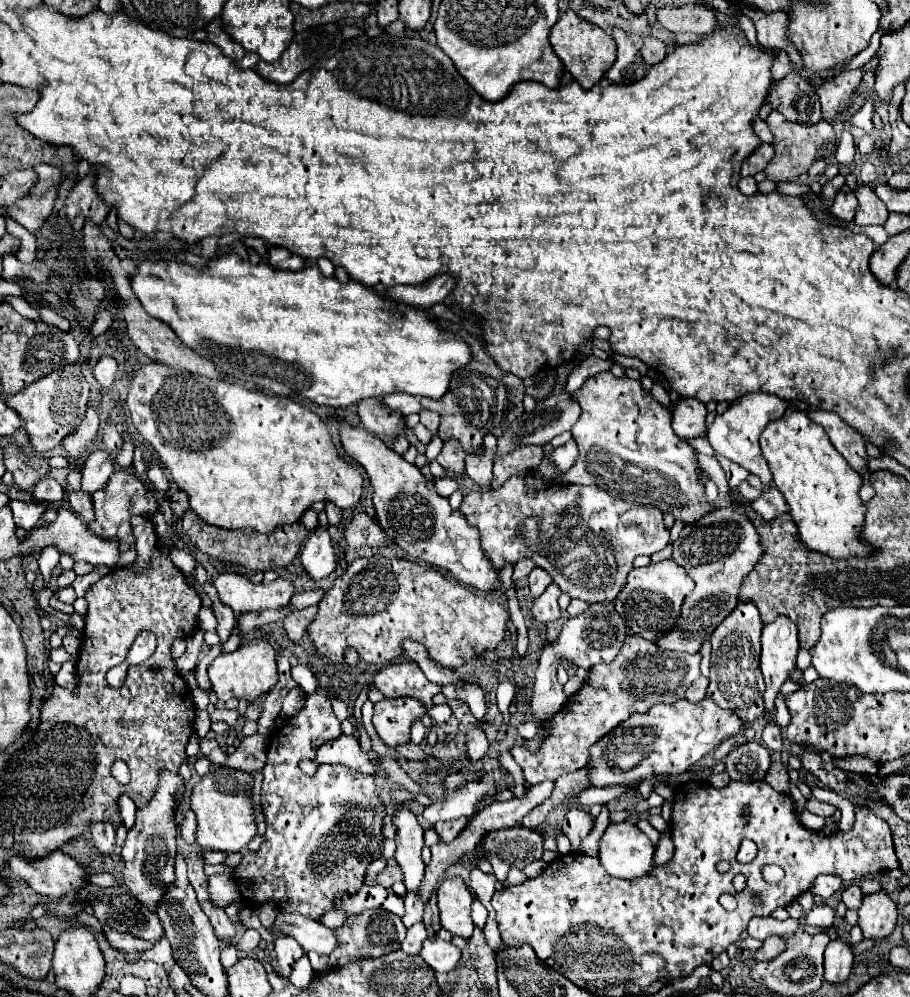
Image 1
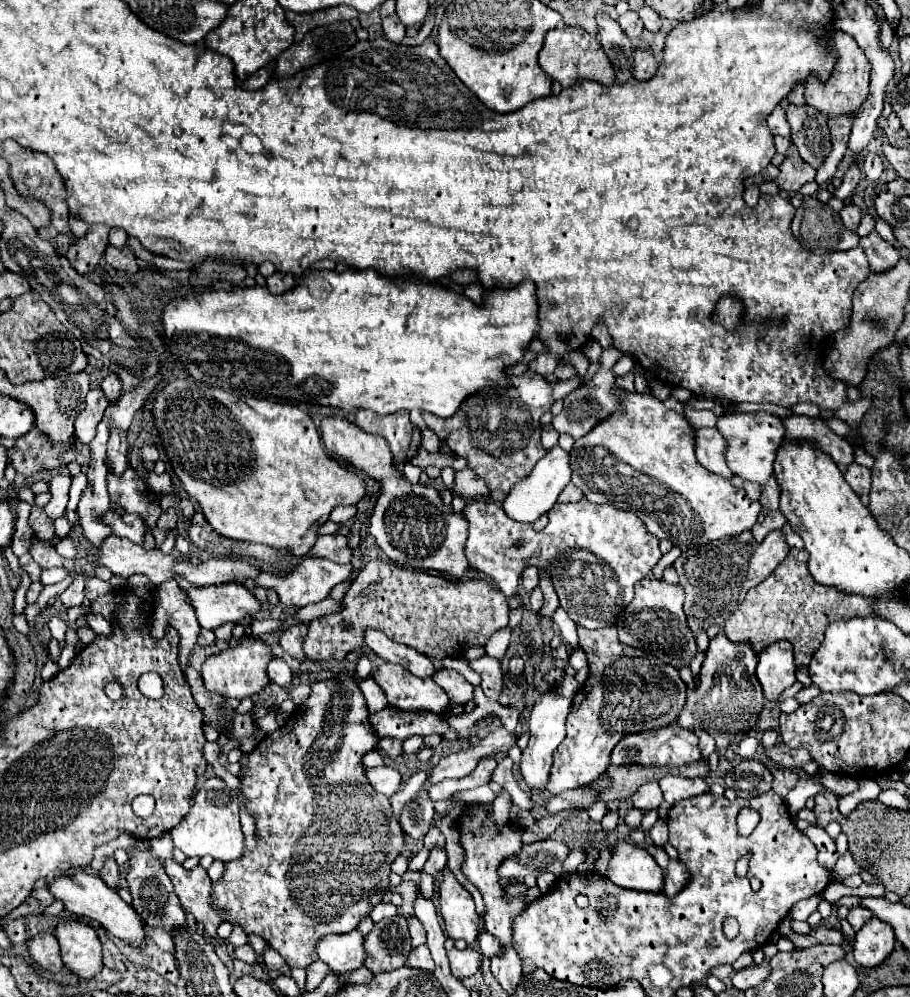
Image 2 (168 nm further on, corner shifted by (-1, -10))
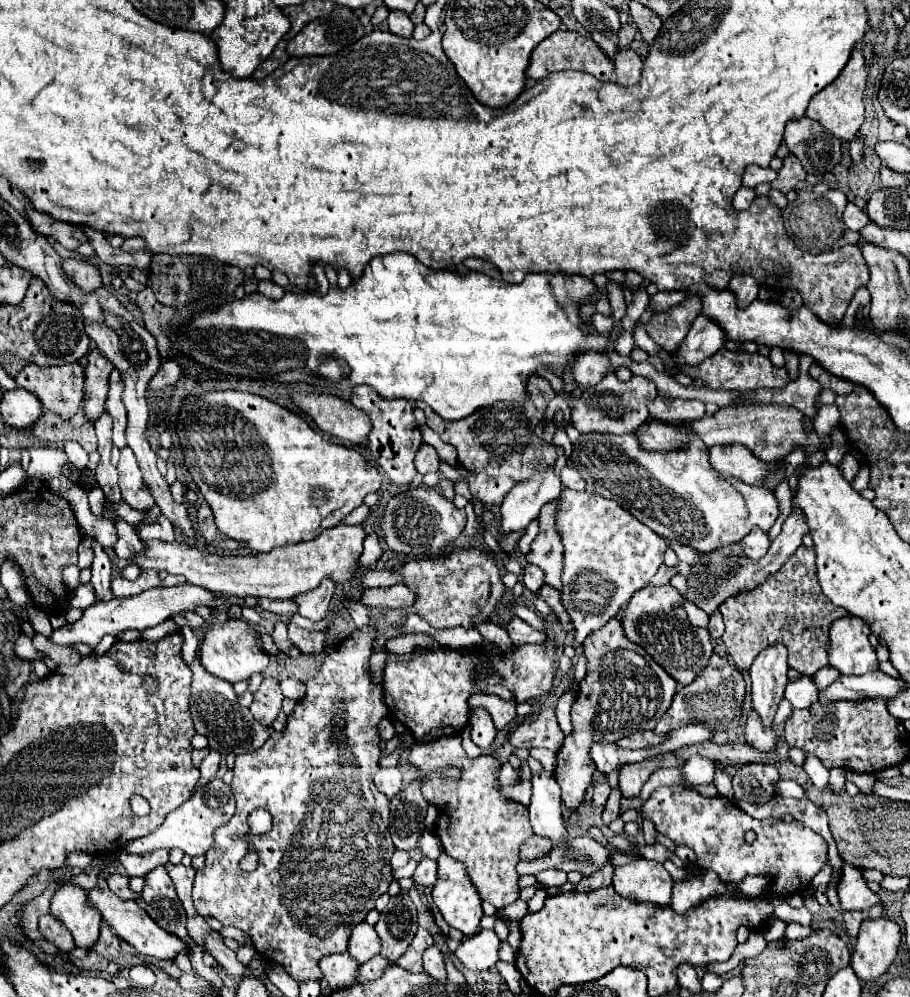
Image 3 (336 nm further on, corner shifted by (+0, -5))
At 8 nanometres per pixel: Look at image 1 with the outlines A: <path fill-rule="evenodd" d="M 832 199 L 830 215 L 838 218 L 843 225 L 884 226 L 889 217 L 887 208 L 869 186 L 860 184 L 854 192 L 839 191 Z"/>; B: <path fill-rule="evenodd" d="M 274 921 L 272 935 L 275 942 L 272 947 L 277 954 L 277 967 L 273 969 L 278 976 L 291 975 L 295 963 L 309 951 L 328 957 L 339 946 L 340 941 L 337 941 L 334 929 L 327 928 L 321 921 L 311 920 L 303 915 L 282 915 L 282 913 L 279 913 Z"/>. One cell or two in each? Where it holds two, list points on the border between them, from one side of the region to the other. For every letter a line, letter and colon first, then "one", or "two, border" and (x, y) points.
A: two, border (853, 192), (857, 206), (851, 220), (852, 222)
B: two, border (275, 939), (282, 934), (289, 935), (305, 953)

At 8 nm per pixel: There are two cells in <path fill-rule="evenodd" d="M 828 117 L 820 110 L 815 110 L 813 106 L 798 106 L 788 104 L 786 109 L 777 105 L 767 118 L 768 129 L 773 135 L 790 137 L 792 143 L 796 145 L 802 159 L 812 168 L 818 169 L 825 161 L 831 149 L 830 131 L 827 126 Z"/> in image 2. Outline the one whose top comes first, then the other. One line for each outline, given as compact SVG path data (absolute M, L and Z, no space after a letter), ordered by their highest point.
M788 104L786 119L791 128L789 136L796 145L802 159L812 168L818 169L831 149L828 117L813 106Z
M777 105L772 110L767 118L767 125L773 135L780 135L782 137L789 137L791 135L791 128L788 119L786 119L785 109L782 106Z

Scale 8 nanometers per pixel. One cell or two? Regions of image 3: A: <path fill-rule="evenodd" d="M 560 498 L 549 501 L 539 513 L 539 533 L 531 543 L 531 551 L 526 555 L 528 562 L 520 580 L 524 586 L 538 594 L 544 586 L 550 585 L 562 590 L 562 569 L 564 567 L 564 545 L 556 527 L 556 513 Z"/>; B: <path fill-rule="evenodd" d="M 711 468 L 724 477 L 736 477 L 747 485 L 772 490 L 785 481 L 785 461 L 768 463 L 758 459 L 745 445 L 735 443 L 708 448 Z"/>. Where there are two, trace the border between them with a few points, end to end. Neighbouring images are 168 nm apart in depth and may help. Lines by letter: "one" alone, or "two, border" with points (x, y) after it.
A: two, border (528, 564), (534, 564), (541, 570), (545, 584)
B: one

